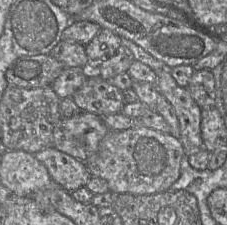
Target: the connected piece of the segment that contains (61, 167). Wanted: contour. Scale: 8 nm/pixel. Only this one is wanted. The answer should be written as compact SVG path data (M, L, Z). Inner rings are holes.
M52 145L33 154L47 168L54 184L72 192L86 186L92 177L85 163Z

